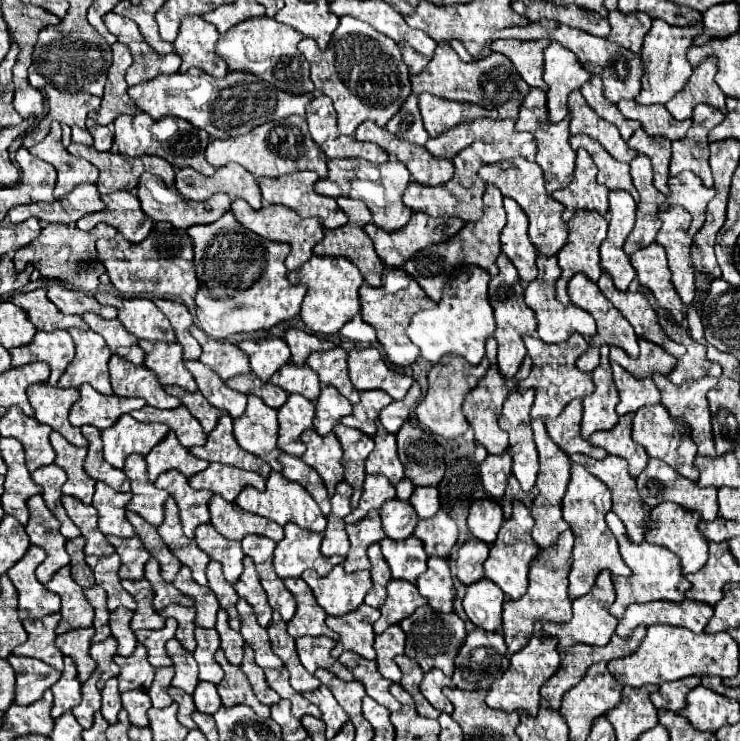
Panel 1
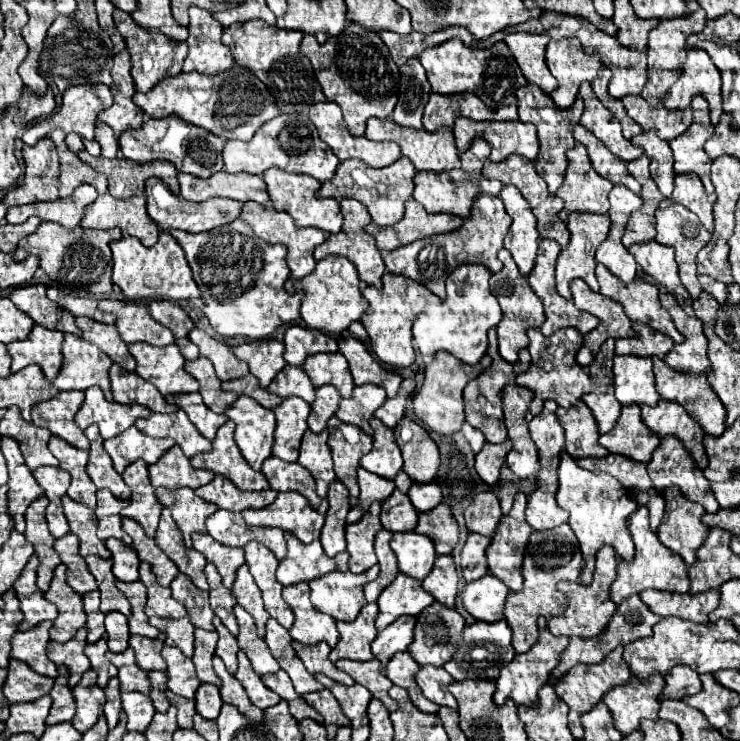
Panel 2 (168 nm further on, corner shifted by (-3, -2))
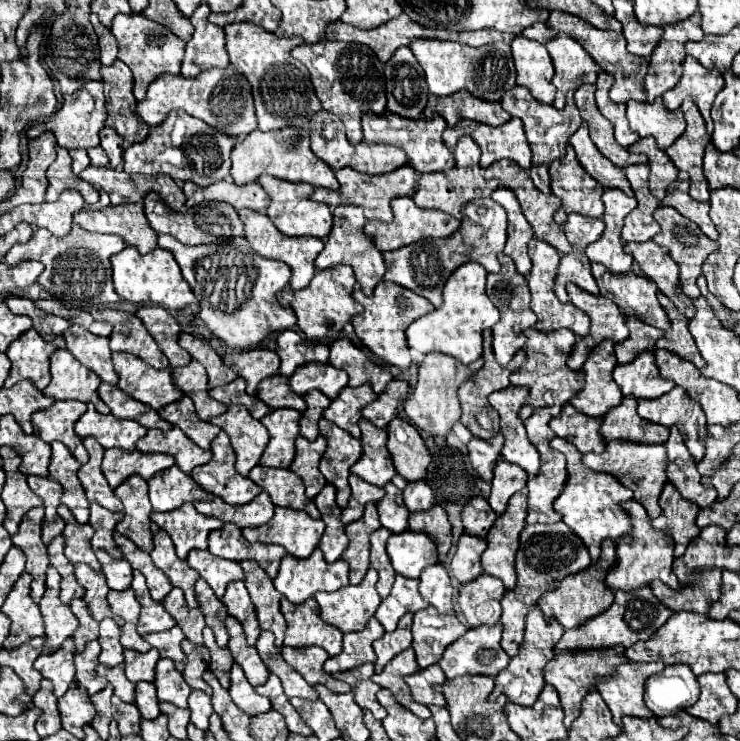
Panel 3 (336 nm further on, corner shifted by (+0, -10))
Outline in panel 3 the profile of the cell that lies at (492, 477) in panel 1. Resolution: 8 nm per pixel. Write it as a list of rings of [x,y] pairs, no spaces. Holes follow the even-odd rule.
[[[496,434],[492,440],[484,442],[480,438],[472,438],[468,444],[468,452],[470,452],[470,464],[476,470],[476,474],[486,480],[492,482],[492,470],[496,466],[496,462],[500,460],[500,450],[504,446],[504,438],[502,434]]]

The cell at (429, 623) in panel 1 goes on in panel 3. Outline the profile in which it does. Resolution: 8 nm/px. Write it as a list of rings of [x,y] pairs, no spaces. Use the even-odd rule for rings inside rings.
[[[428,606],[414,614],[412,648],[420,668],[438,664],[446,646],[458,640],[468,628],[454,614],[440,614],[434,606]]]

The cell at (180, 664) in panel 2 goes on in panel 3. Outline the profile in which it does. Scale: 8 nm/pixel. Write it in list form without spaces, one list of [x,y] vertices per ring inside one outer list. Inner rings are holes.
[[[160,658],[156,664],[156,682],[158,698],[164,702],[170,702],[178,708],[188,708],[188,696],[190,696],[190,686],[186,686],[182,672],[174,668],[174,662],[168,658]]]

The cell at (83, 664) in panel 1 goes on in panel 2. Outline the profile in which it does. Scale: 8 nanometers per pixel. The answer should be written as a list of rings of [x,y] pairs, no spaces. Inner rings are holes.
[[[79,628],[77,634],[69,640],[69,642],[49,642],[47,644],[47,656],[51,662],[55,662],[57,666],[67,666],[69,668],[69,686],[77,686],[77,682],[81,680],[83,672],[89,670],[89,660],[83,654],[85,648],[85,636],[87,630]]]

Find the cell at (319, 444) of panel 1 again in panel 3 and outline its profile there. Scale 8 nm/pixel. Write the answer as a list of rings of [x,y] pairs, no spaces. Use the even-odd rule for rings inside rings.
[[[304,436],[296,438],[296,458],[290,466],[292,472],[296,472],[306,486],[306,496],[312,500],[324,486],[326,478],[322,478],[322,472],[318,470],[320,458],[326,450],[326,438],[318,436],[316,440],[306,440]]]

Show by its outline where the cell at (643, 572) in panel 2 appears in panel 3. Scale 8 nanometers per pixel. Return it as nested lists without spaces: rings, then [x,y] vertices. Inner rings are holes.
[[[628,500],[622,504],[624,510],[632,516],[632,534],[630,538],[622,538],[616,546],[616,564],[608,570],[606,576],[606,586],[612,592],[628,592],[628,590],[638,590],[642,586],[648,586],[652,580],[662,580],[666,586],[670,586],[672,590],[680,590],[678,580],[674,578],[672,572],[672,562],[674,562],[674,542],[666,532],[654,530],[650,524],[650,518],[646,514],[646,510],[636,502],[636,500]]]

